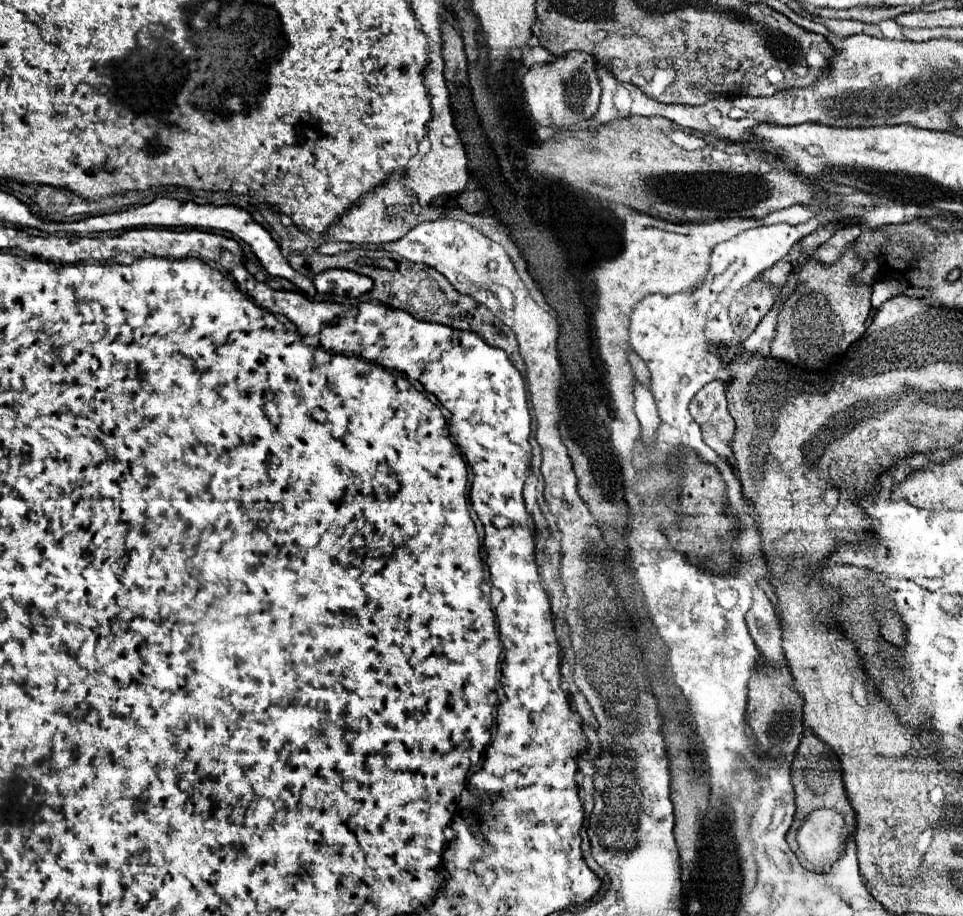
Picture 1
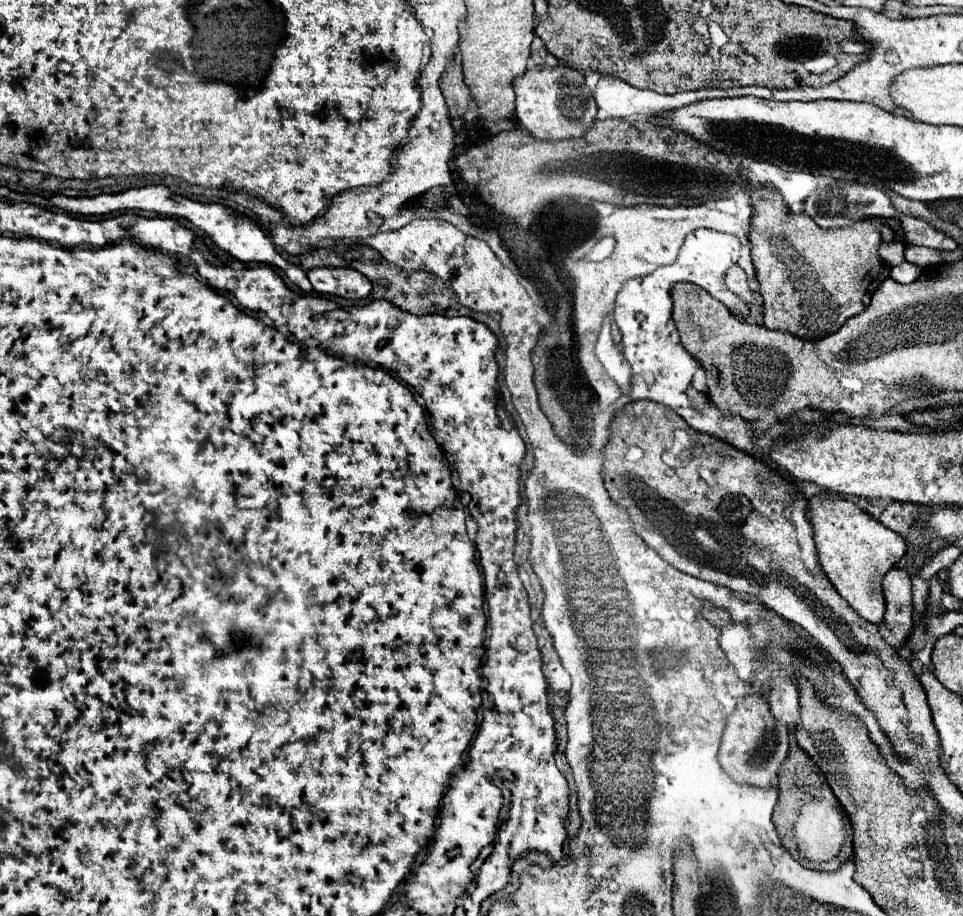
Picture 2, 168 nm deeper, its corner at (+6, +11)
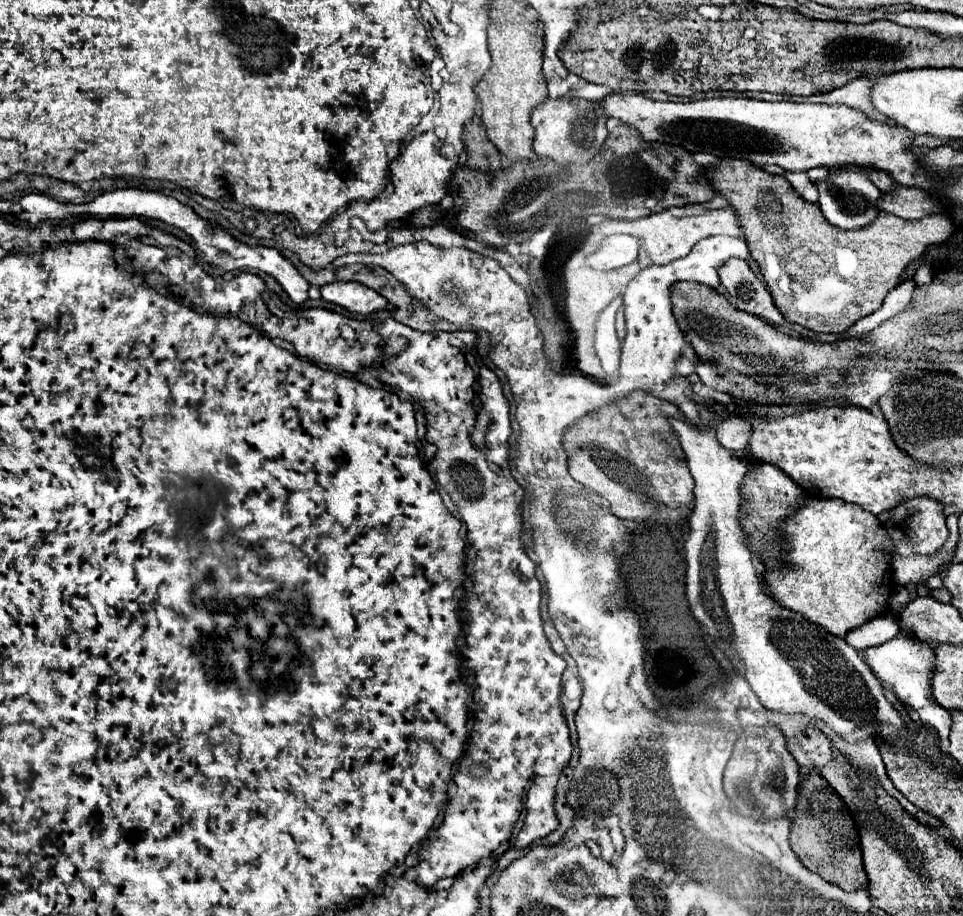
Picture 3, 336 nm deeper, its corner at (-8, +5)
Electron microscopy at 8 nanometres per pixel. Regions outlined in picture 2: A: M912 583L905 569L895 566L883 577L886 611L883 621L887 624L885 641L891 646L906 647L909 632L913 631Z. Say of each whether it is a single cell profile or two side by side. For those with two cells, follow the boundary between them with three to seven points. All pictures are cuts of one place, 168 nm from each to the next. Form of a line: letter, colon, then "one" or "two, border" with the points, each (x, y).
A: one

